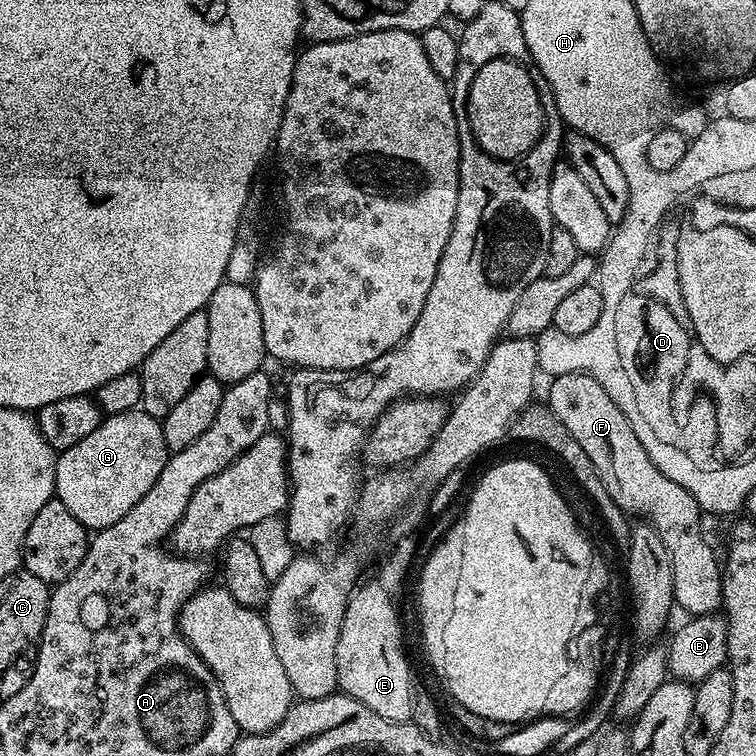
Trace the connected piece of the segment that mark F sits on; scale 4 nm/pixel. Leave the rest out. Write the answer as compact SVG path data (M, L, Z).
M571 372L555 377L549 384L552 385L548 388L547 408L586 450L614 502L623 512L643 518L651 524L658 538L662 538L662 546L666 546L672 567L675 607L677 604L685 608L689 617L715 613L722 604L722 564L719 559L716 561L711 546L704 541L698 502L685 488L658 470L656 463L646 454L642 442L638 442L626 414L618 410L614 398L602 390L593 376L585 372Z

